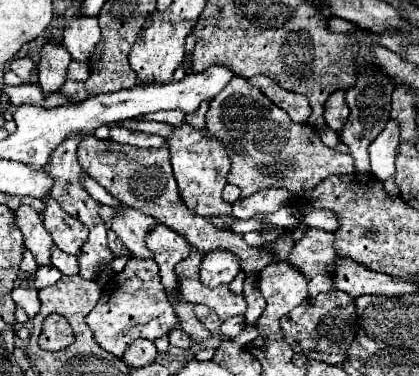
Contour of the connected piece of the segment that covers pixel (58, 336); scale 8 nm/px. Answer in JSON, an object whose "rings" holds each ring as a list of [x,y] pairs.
{"rings":[[[56,313],[48,315],[44,325],[42,325],[38,345],[42,349],[48,349],[48,351],[58,351],[62,347],[68,347],[72,341],[74,341],[74,335],[72,335],[68,321]]]}

